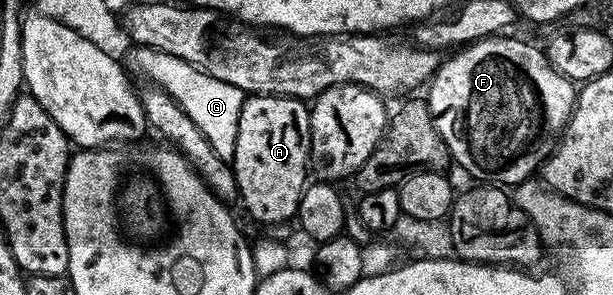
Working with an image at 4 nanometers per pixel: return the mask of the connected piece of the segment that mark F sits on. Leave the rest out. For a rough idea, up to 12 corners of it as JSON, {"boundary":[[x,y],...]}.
{"boundary":[[484,37],[428,82],[478,182],[540,170],[578,90],[540,48]]}

